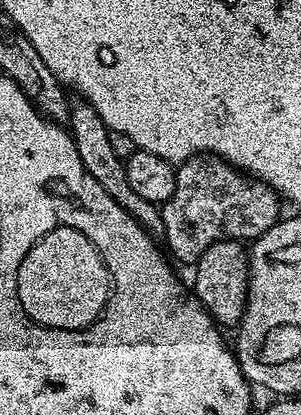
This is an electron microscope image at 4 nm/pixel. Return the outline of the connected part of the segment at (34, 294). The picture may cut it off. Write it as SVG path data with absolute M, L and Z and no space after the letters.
M59 224L48 234L44 234L44 238L37 240L32 250L28 250L28 254L24 254L20 270L16 274L16 290L20 306L30 320L35 320L45 328L80 330L93 324L102 315L110 300L112 285L110 271L106 268L102 255L96 250L94 243L84 234L80 234L80 230Z

